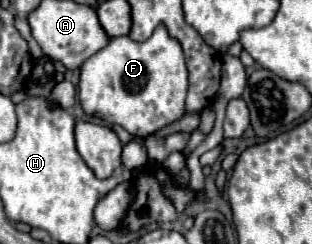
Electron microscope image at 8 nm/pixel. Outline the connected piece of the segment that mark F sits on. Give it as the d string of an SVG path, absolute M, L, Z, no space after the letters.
M159 24L153 36L147 38L145 42L135 42L129 36L111 38L105 48L87 58L79 74L79 102L85 114L101 118L105 124L119 124L129 134L145 138L185 116L187 86L189 86L189 72L183 48L175 38L169 36L165 24Z

